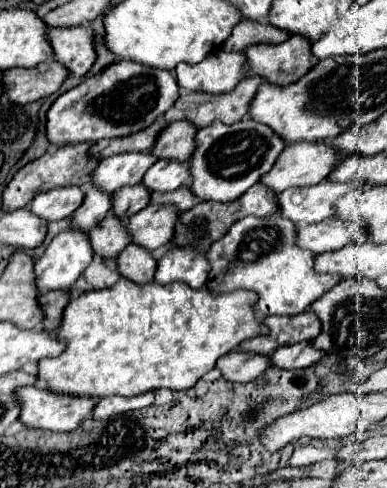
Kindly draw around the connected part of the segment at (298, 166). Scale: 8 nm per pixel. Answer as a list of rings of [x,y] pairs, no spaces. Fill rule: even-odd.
[[[290,142],[290,144],[286,144],[280,158],[276,160],[272,172],[264,174],[262,182],[268,188],[272,188],[274,192],[282,192],[286,188],[298,188],[298,186],[312,186],[316,182],[326,180],[328,174],[336,168],[336,164],[340,160],[342,158],[340,158],[338,150],[334,150],[332,144],[328,144],[328,142]]]

